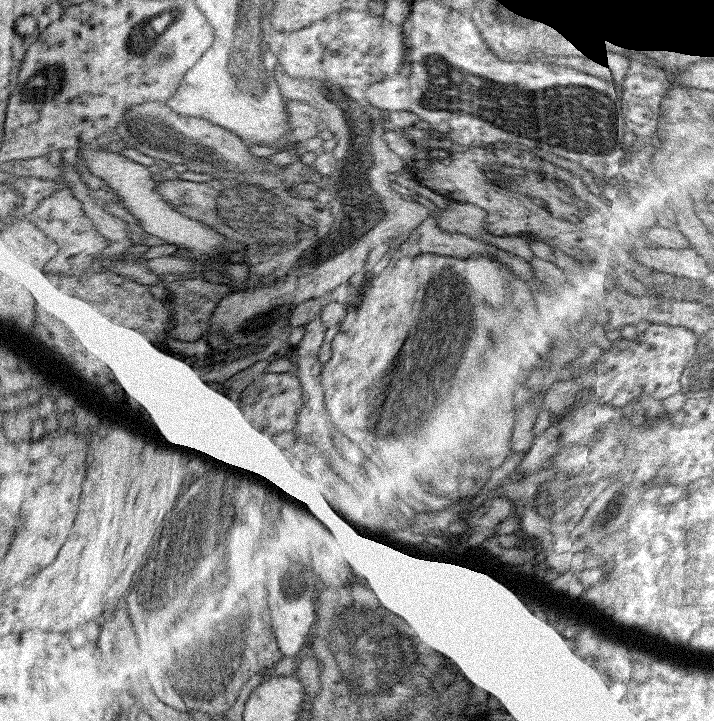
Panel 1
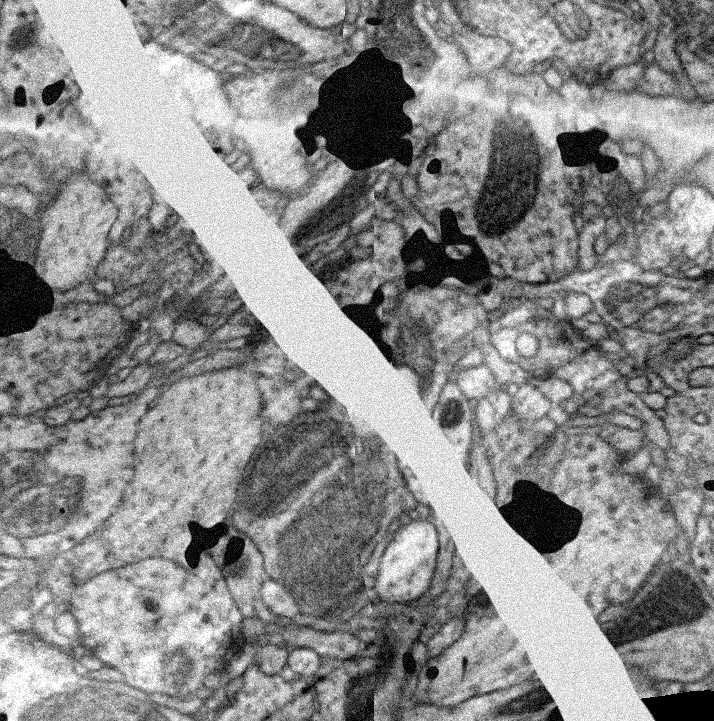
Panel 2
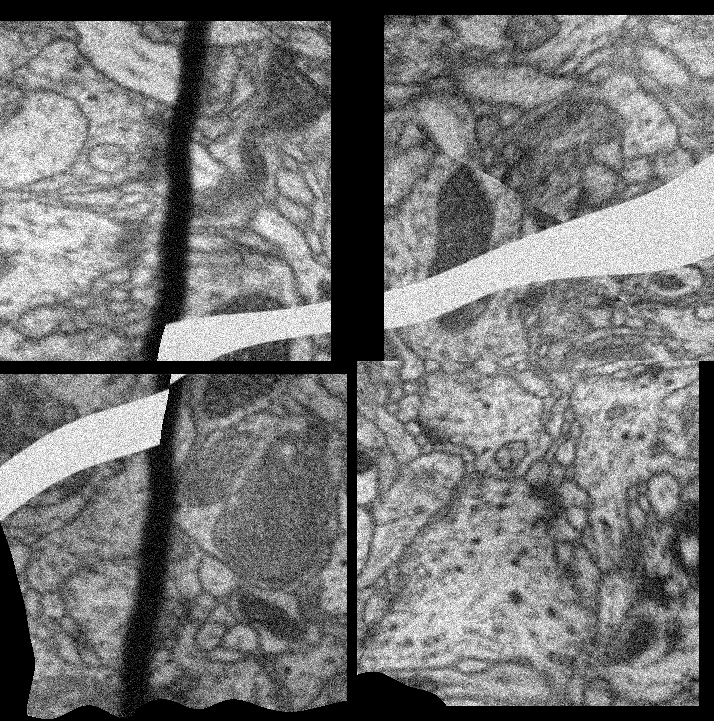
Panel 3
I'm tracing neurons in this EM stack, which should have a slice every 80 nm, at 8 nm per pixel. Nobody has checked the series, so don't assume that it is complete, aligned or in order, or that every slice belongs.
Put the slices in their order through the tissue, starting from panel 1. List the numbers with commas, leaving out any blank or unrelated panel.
1, 2, 3

